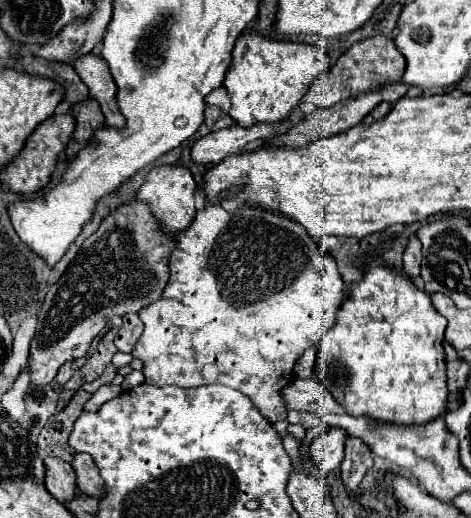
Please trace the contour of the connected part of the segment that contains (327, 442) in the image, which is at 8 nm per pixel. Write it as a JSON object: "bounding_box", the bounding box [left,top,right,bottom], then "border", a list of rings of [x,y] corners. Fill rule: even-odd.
{"bounding_box":[310,427,346,475],"border":[[[330,427],[328,433],[324,433],[322,437],[318,437],[312,447],[310,447],[310,455],[312,455],[312,463],[324,473],[330,475],[332,471],[336,471],[344,459],[344,439],[346,439],[346,431],[340,427]]]}

